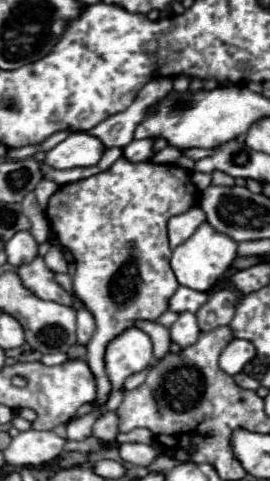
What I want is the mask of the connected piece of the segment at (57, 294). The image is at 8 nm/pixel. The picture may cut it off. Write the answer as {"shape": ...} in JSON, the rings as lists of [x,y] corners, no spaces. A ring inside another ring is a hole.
{"shape":[[[36,257],[28,265],[20,265],[18,277],[22,279],[24,287],[28,287],[40,299],[56,301],[62,305],[72,305],[72,297],[54,281],[54,273],[44,265],[42,257]]]}

